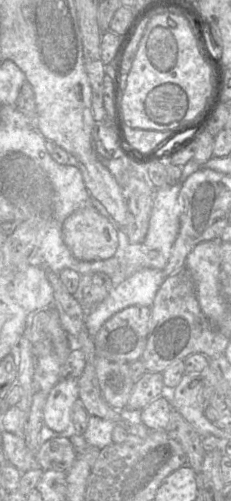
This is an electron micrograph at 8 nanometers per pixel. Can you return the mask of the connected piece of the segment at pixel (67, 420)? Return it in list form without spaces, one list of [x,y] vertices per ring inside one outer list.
[[[77,379],[59,380],[49,392],[43,407],[43,423],[52,431],[71,430],[71,411],[79,400]]]

